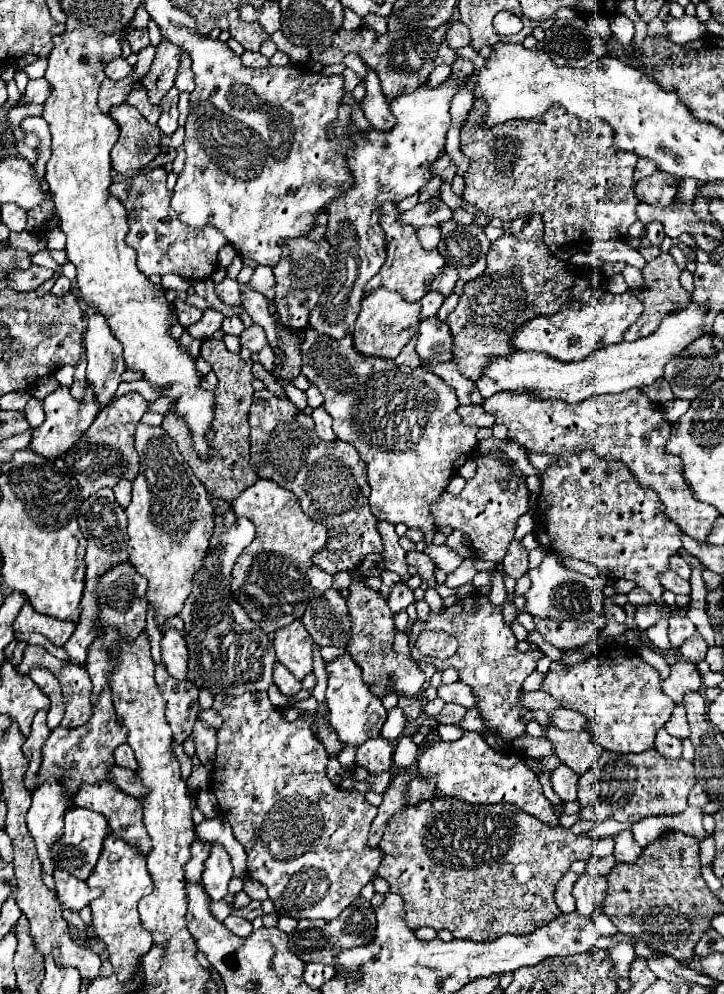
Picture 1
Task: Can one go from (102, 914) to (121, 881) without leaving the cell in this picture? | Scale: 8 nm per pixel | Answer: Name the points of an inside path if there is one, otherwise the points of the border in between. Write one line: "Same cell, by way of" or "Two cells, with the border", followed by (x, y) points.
Same cell, by way of (110, 897)

